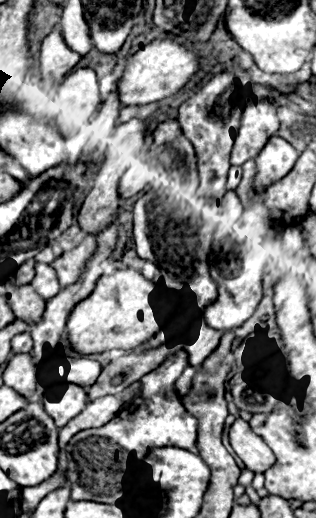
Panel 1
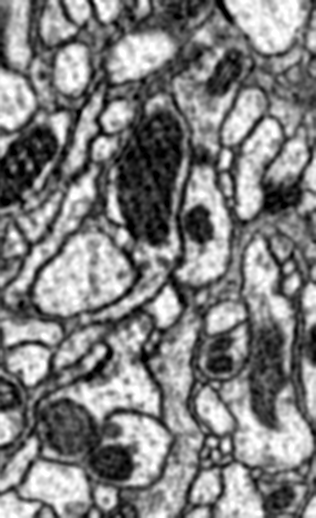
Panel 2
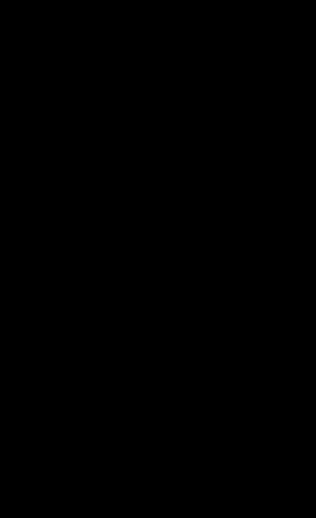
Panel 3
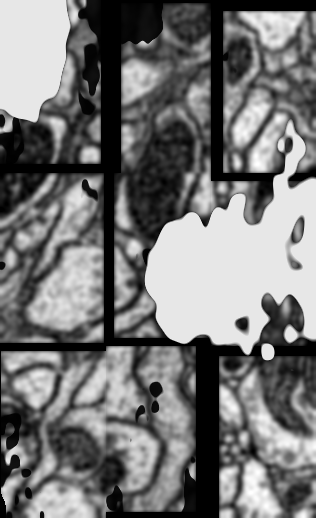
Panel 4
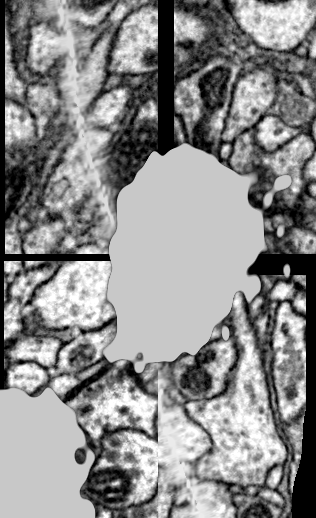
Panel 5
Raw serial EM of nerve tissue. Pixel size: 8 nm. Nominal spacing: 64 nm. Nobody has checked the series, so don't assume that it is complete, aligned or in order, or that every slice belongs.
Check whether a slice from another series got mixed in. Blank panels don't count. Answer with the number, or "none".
none

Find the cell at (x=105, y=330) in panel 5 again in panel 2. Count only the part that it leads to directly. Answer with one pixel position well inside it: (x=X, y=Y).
(x=74, y=348)

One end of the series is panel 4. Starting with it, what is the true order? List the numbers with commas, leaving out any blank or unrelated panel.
4, 2, 1, 5

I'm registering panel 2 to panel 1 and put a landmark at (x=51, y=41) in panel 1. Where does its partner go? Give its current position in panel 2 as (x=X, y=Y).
(x=48, y=14)

